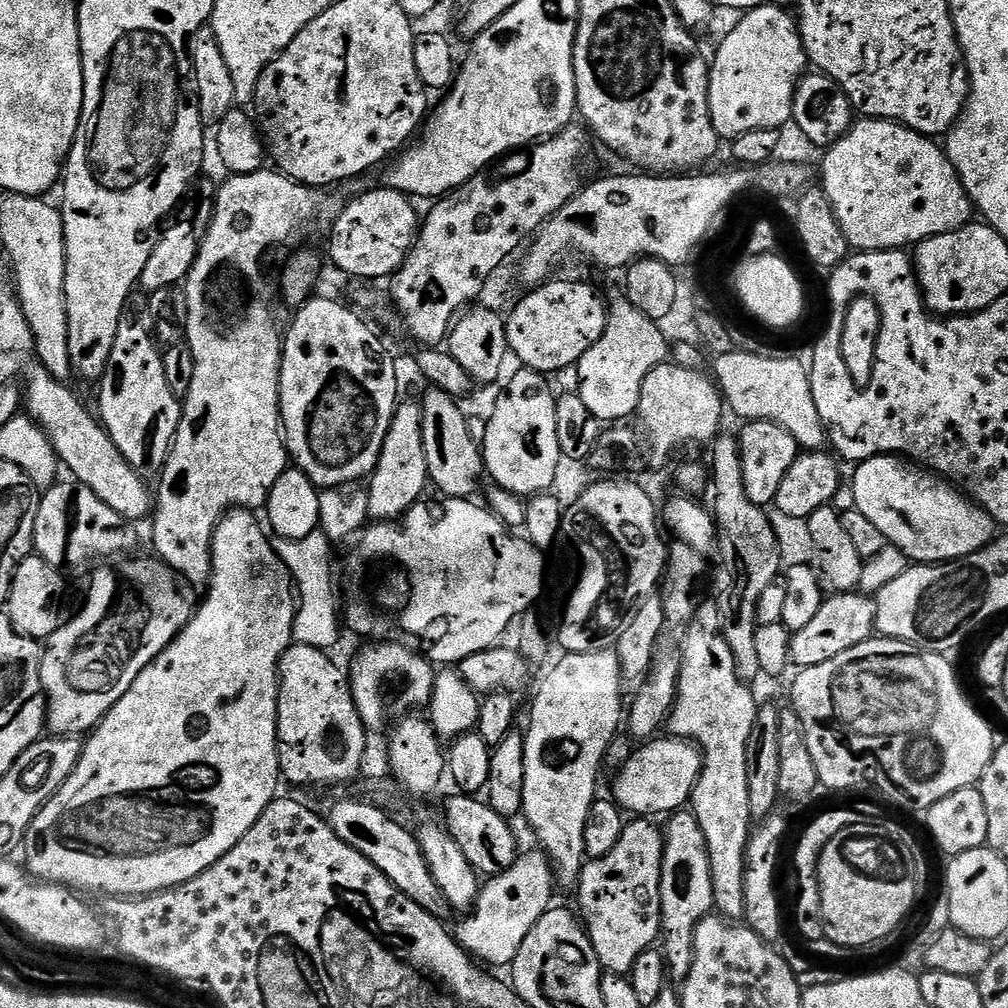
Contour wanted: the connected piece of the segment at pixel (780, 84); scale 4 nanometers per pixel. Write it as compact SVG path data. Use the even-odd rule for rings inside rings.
M769 2L761 8L750 8L743 13L744 16L728 33L724 36L724 41L720 44L720 49L716 52L716 57L713 55L710 60L710 71L708 74L708 97L710 98L710 118L714 122L714 130L720 136L721 141L731 142L736 140L742 134L746 134L750 130L777 130L783 129L783 124L786 125L792 119L792 103L794 102L794 94L796 93L796 85L800 83L805 75L806 69L809 67L808 56L804 53L804 43L798 31L798 20L795 15L792 16L784 8L779 8L776 2Z

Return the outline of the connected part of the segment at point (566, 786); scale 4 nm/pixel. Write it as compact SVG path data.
M612 649L601 652L585 652L583 655L561 655L561 660L548 672L548 677L540 684L536 697L532 700L532 721L524 732L526 746L526 782L524 783L523 819L528 819L530 827L540 839L539 847L548 853L552 861L554 876L564 884L575 885L580 879L580 869L586 863L584 839L586 838L586 818L590 806L598 798L596 779L600 767L606 764L605 756L611 740L622 728L622 717L626 712L626 696L620 693L622 673L620 659Z

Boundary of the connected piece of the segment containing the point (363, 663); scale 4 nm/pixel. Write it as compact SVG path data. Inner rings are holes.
M372 642L356 656L350 667L352 697L358 706L358 714L369 730L384 728L401 718L427 709L432 703L432 691L436 685L434 665L427 656L416 652L404 642Z

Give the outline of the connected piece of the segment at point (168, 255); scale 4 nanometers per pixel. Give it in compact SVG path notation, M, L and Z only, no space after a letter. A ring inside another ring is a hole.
M197 179L194 191L190 196L192 208L196 212L186 213L177 224L169 223L167 225L169 228L166 229L167 227L165 227L163 229L163 232L165 231L164 237L160 241L158 239L155 241L150 254L150 262L146 262L146 266L140 275L139 287L145 293L151 294L162 290L166 286L180 286L187 281L188 271L192 269L194 262L198 258L200 244L204 241L208 227L212 225L212 209L216 203L217 181L204 179Z

